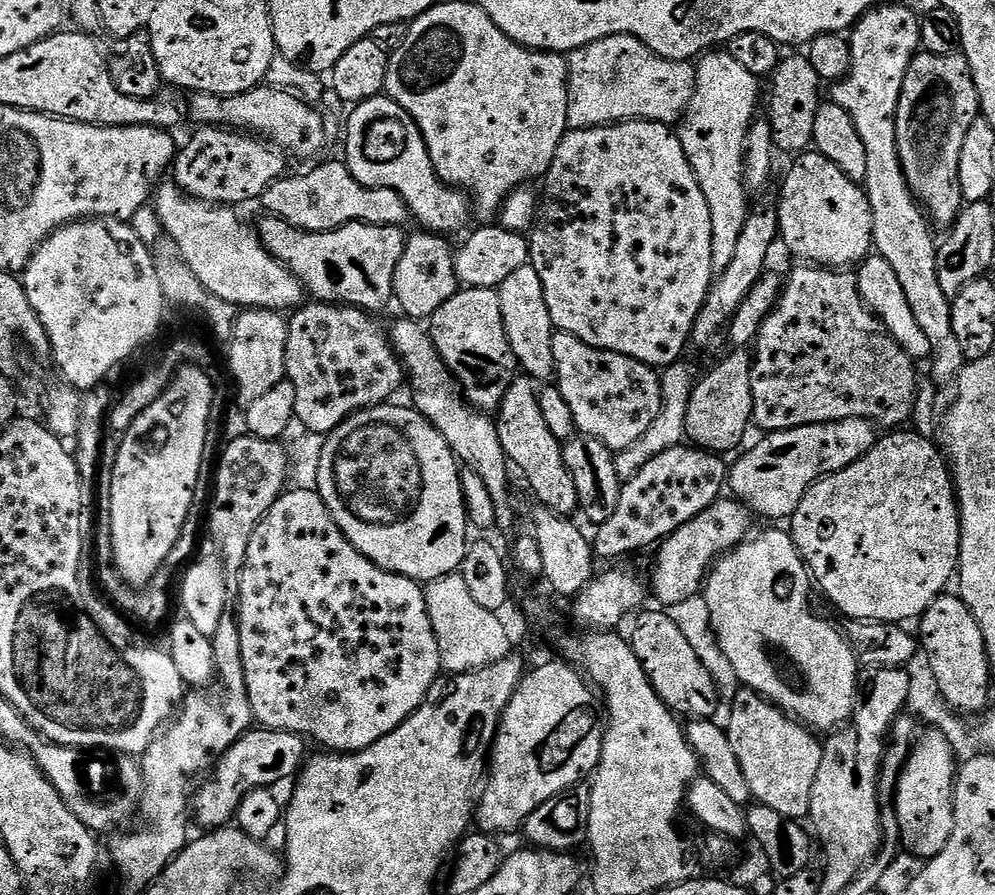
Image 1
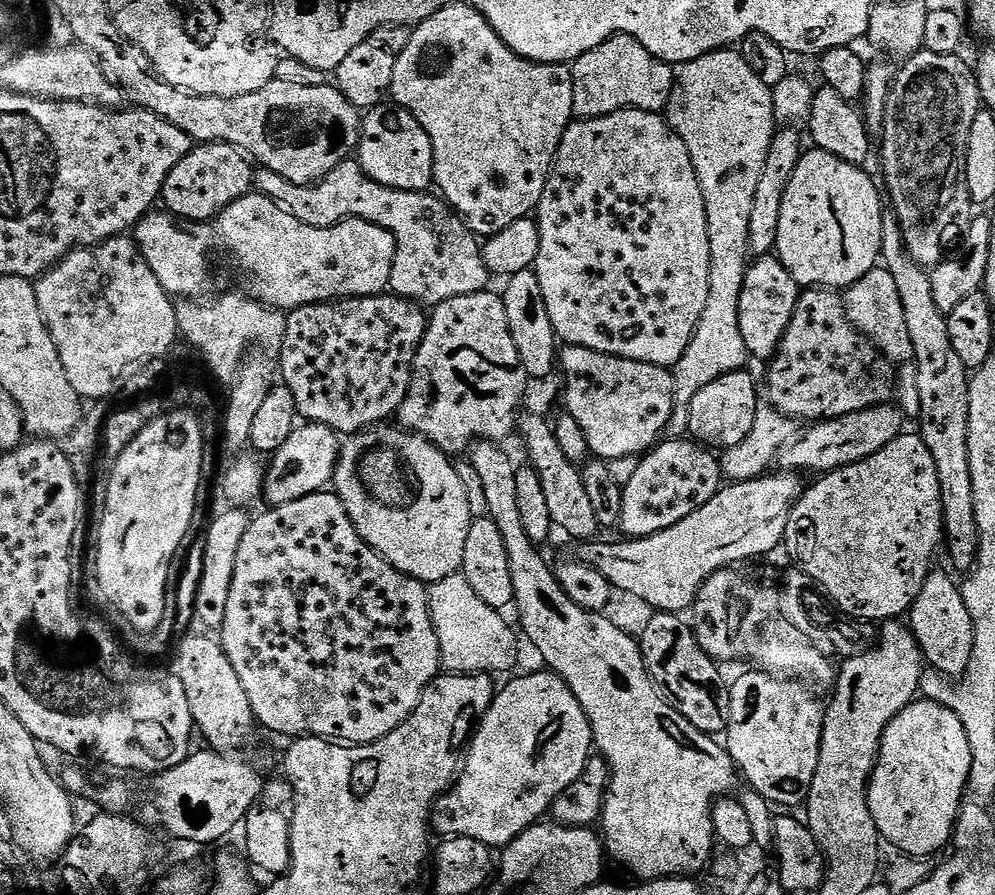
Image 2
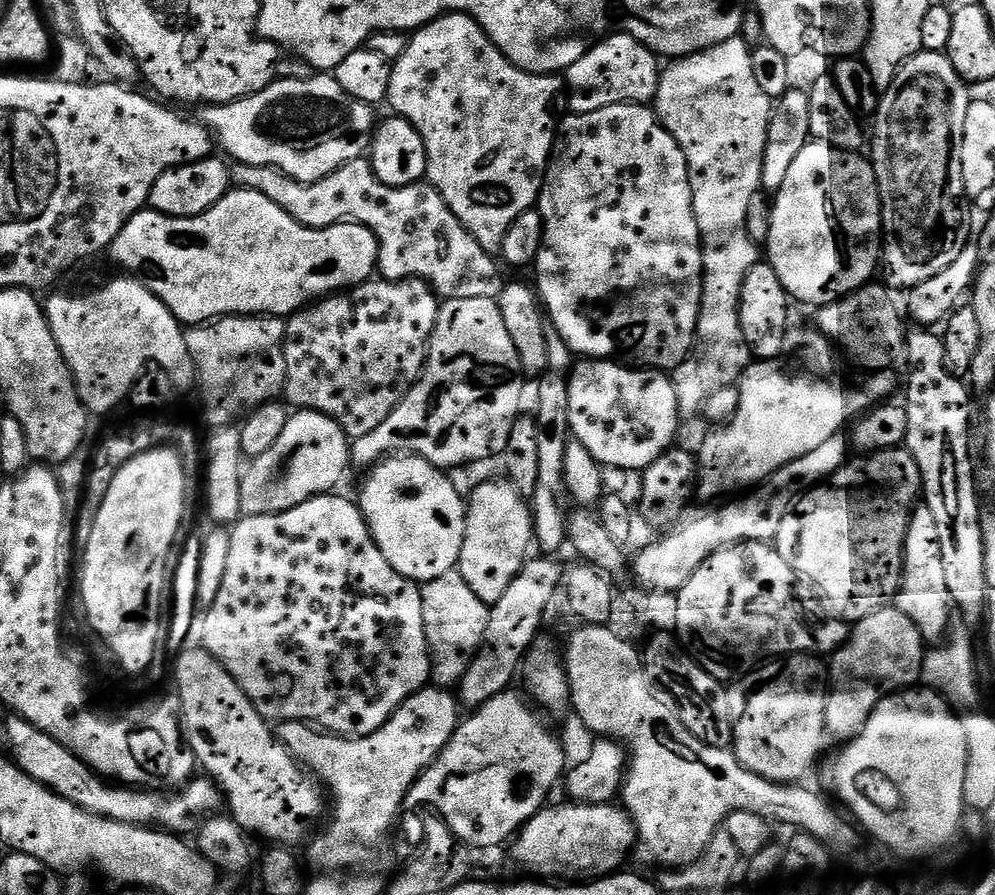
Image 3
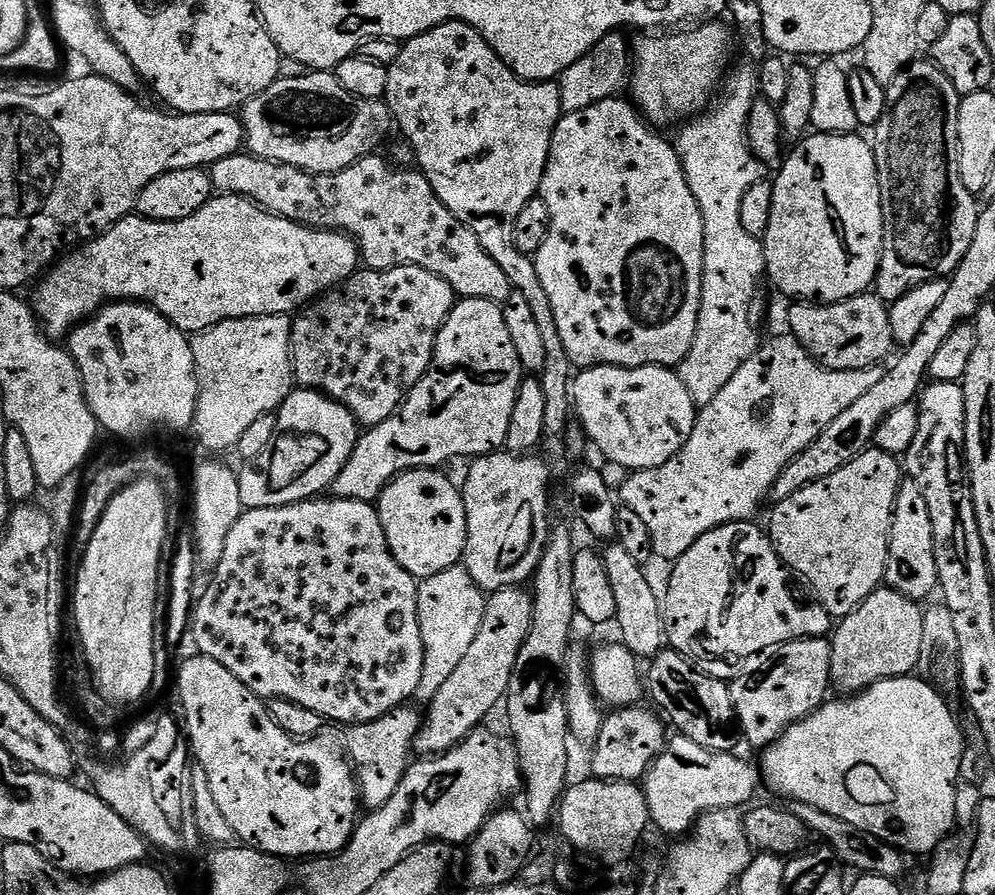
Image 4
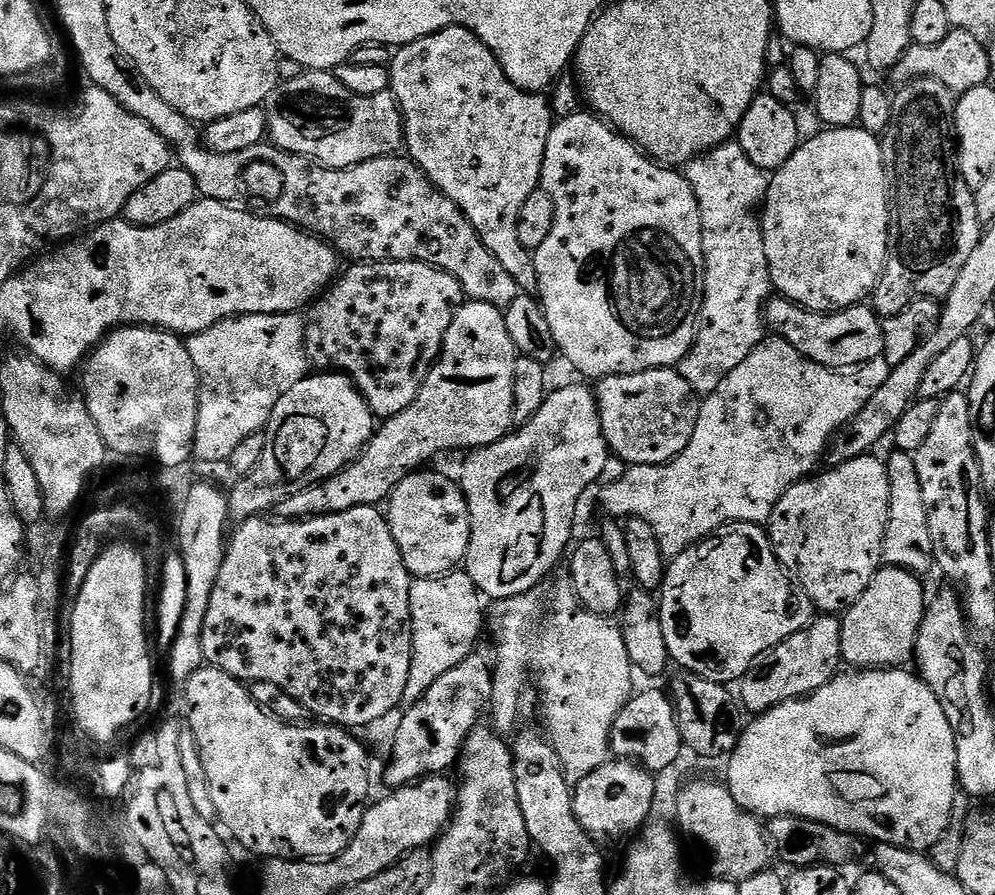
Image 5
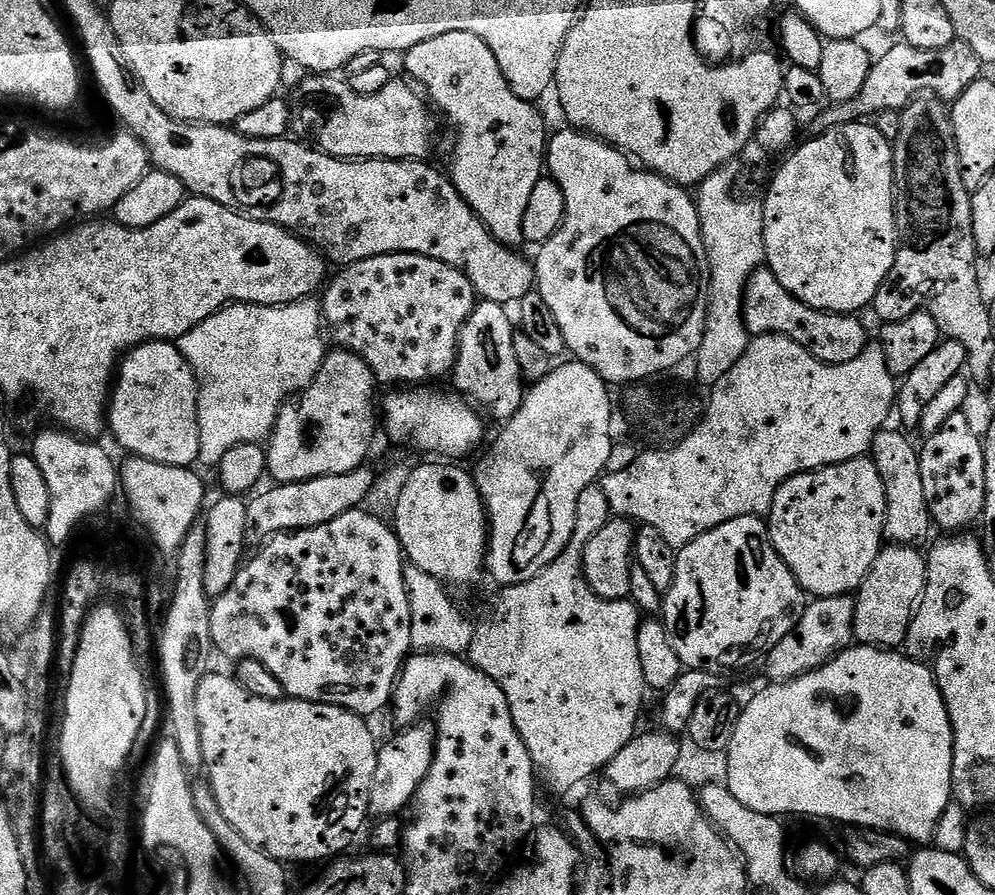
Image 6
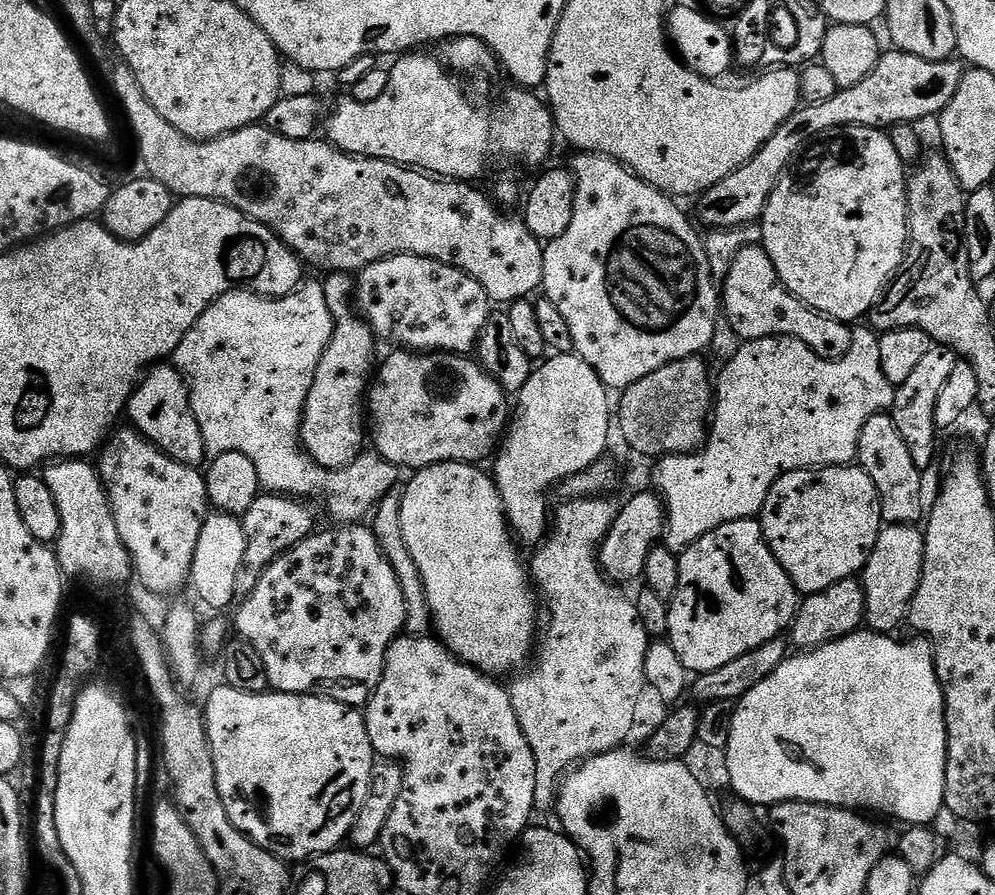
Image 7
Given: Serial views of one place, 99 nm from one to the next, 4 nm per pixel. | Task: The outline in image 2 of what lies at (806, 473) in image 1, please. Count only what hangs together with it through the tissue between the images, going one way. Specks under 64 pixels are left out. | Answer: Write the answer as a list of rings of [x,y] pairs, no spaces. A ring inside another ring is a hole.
[[[888,404],[858,410],[854,414],[846,414],[833,420],[822,420],[813,423],[809,428],[812,429],[801,440],[793,439],[779,453],[778,464],[781,469],[803,470],[805,473],[816,472],[815,474],[832,472],[836,468],[844,468],[847,464],[857,464],[860,460],[878,454],[878,450],[894,442],[894,438],[902,432],[900,416]]]

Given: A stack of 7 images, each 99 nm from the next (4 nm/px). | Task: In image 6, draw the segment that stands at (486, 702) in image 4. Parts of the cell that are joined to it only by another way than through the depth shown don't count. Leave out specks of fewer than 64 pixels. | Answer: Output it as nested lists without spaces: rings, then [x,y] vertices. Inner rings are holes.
[[[417,722],[409,724],[393,740],[379,745],[376,757],[378,766],[374,766],[374,782],[370,782],[370,802],[368,815],[377,821],[399,817],[404,807],[411,805],[416,791],[432,765],[436,753],[436,730],[431,723]]]

